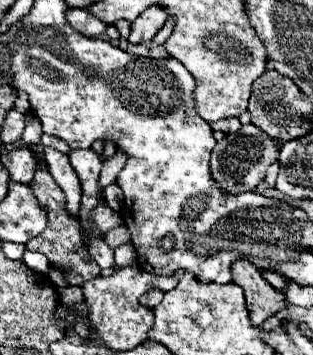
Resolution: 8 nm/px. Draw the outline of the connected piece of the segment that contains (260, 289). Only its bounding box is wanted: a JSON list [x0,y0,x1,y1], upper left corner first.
[232,260,288,324]

